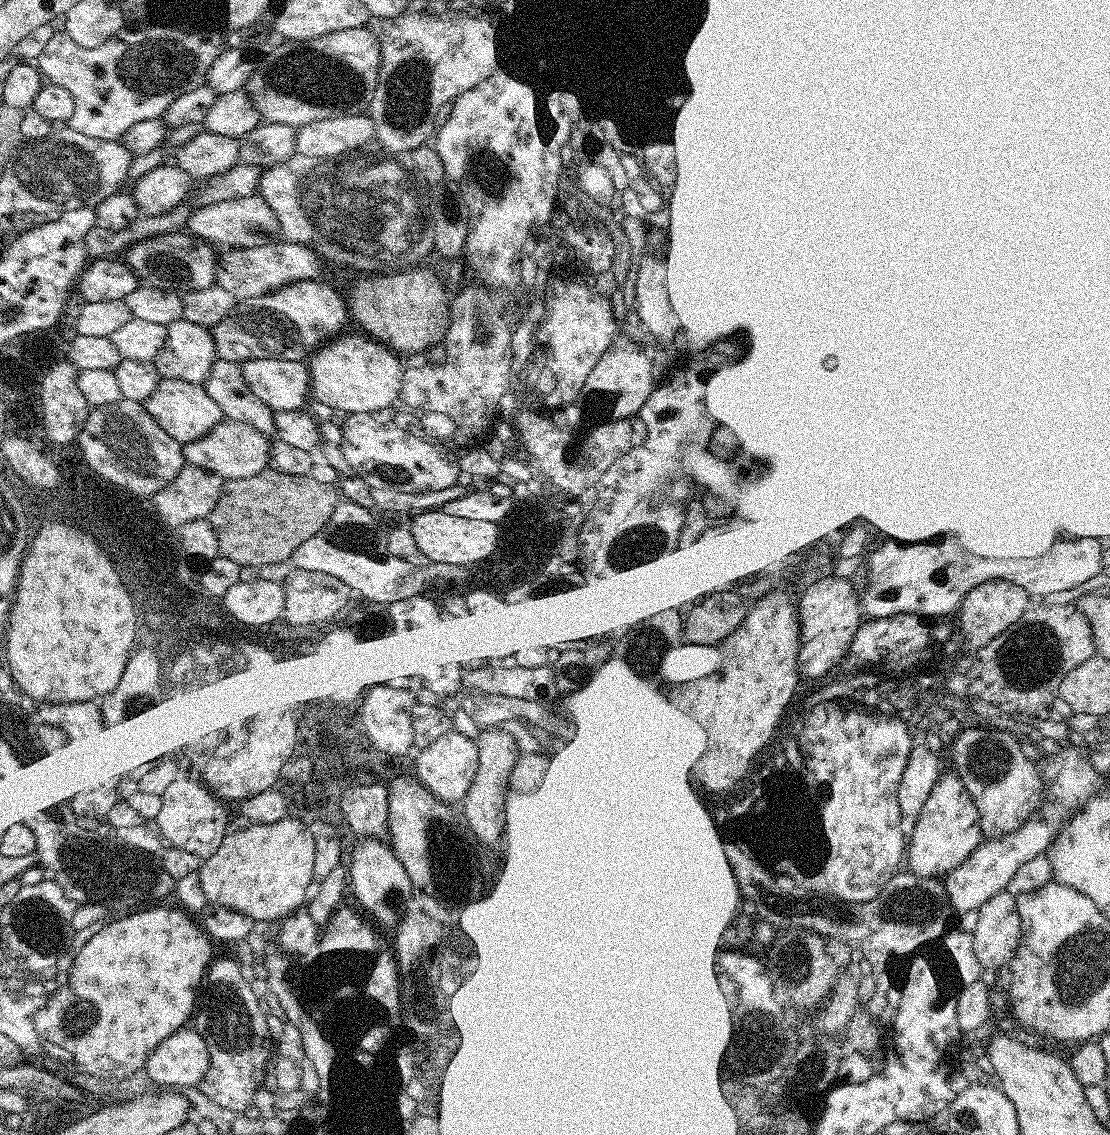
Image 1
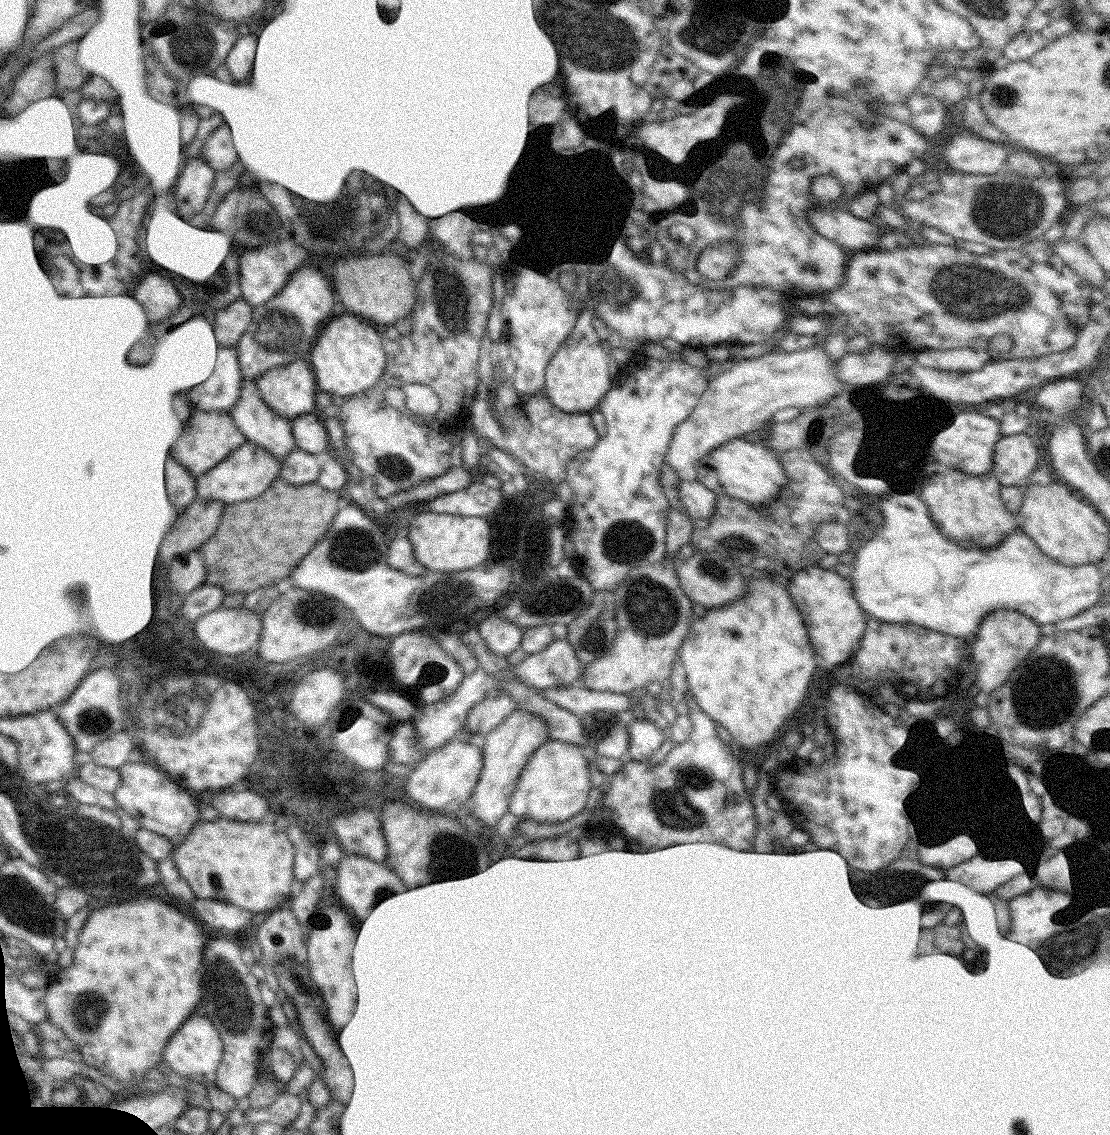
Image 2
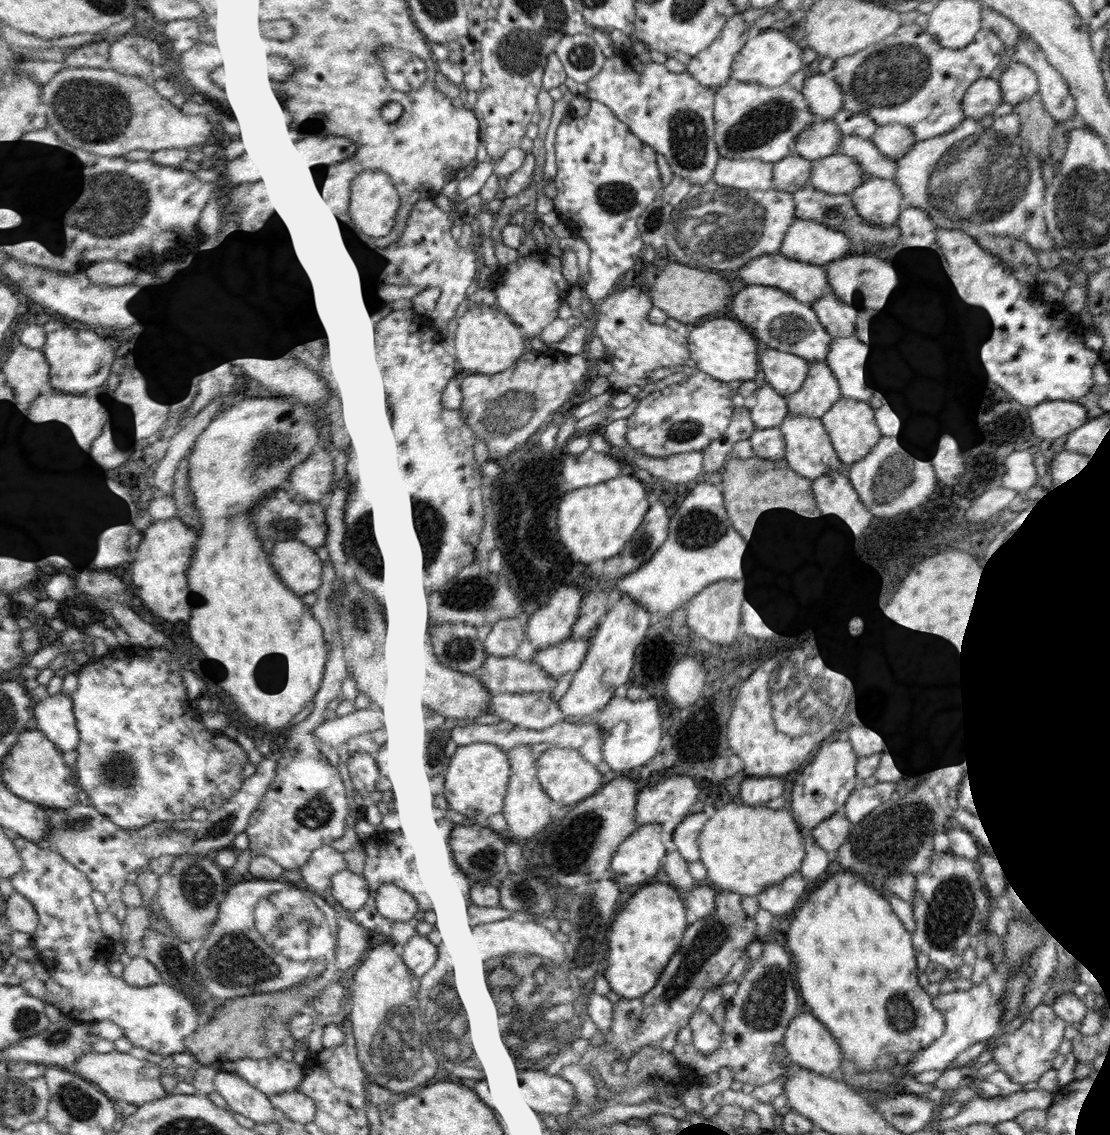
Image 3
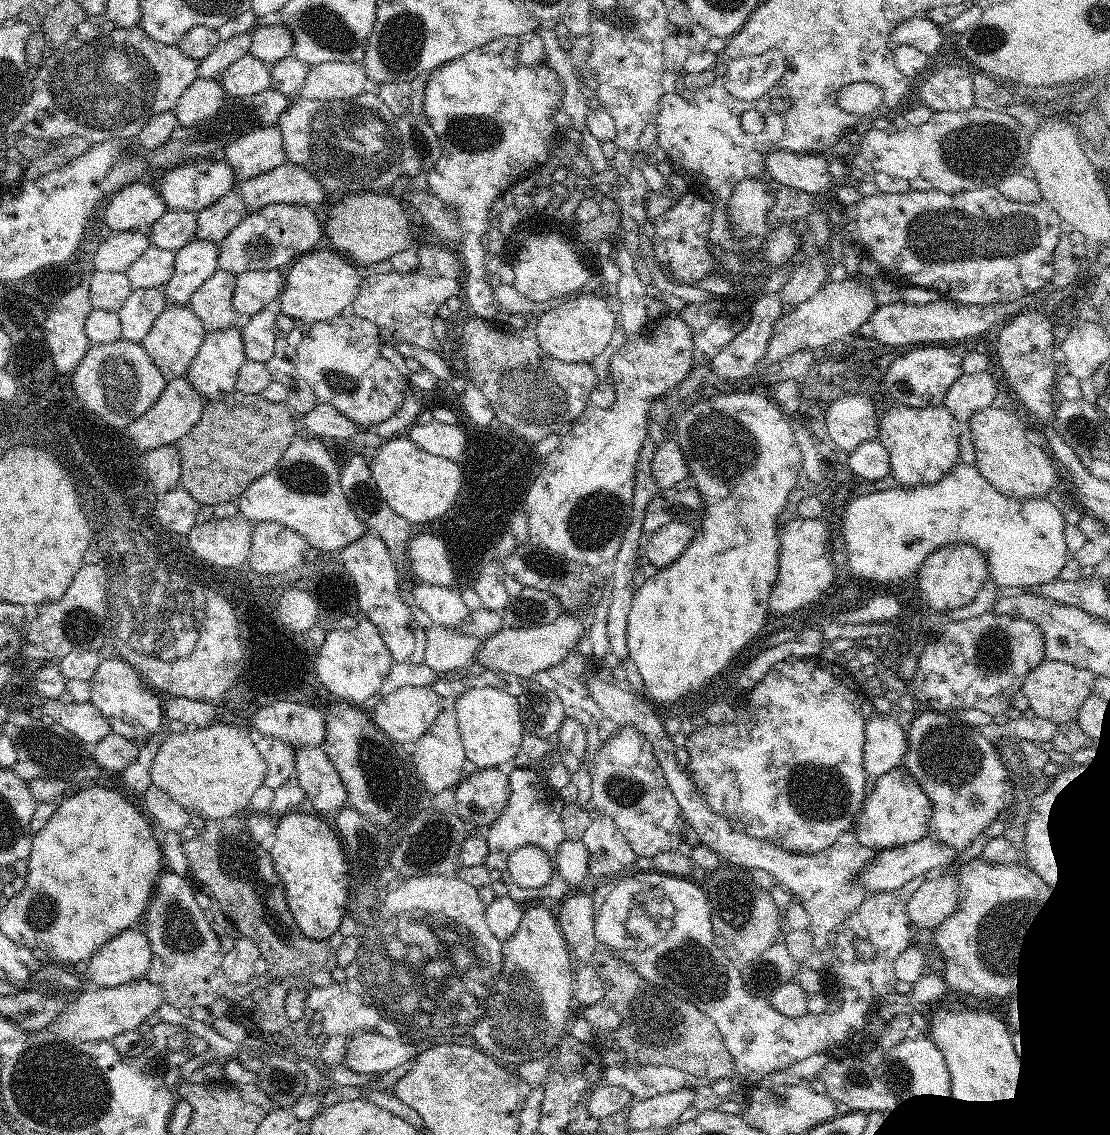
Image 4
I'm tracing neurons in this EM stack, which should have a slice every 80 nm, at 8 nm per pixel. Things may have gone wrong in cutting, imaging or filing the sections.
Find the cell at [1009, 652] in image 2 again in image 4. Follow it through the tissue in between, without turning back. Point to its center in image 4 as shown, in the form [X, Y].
[950, 578]

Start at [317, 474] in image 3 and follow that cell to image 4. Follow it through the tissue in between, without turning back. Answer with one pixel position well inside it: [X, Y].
[669, 465]

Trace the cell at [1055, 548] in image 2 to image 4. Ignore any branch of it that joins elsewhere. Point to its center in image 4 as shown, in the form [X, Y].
[1018, 468]

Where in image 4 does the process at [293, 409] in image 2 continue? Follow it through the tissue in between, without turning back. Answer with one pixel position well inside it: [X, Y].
[254, 290]

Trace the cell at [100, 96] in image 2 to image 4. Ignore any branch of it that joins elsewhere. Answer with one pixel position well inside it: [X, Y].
[123, 7]

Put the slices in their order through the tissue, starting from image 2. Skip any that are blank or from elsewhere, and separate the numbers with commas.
2, 1, 3, 4

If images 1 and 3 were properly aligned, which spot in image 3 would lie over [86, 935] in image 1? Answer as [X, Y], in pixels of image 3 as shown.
[906, 919]

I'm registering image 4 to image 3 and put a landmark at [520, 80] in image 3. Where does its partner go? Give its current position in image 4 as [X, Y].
[613, 44]

